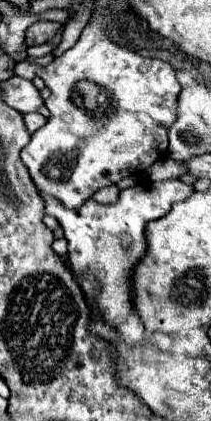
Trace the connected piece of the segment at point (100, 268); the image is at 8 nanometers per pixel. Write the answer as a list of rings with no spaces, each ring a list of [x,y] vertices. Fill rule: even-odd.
[[[159,181],[151,183],[147,187],[135,185],[129,189],[123,189],[119,199],[113,205],[101,205],[93,199],[85,201],[79,209],[65,209],[61,207],[61,201],[55,197],[45,197],[45,193],[39,193],[45,203],[45,215],[51,215],[59,221],[63,235],[69,243],[69,263],[75,271],[75,279],[81,285],[83,293],[87,297],[97,295],[97,305],[103,313],[103,317],[123,333],[123,341],[133,345],[139,343],[141,337],[145,337],[145,329],[141,319],[137,317],[137,311],[131,303],[131,271],[135,263],[143,257],[147,241],[145,241],[145,225],[153,219],[159,219],[169,213],[171,205],[177,201],[183,201],[193,193],[193,187],[179,181]],[[93,285],[101,285],[101,293],[95,293]]]

